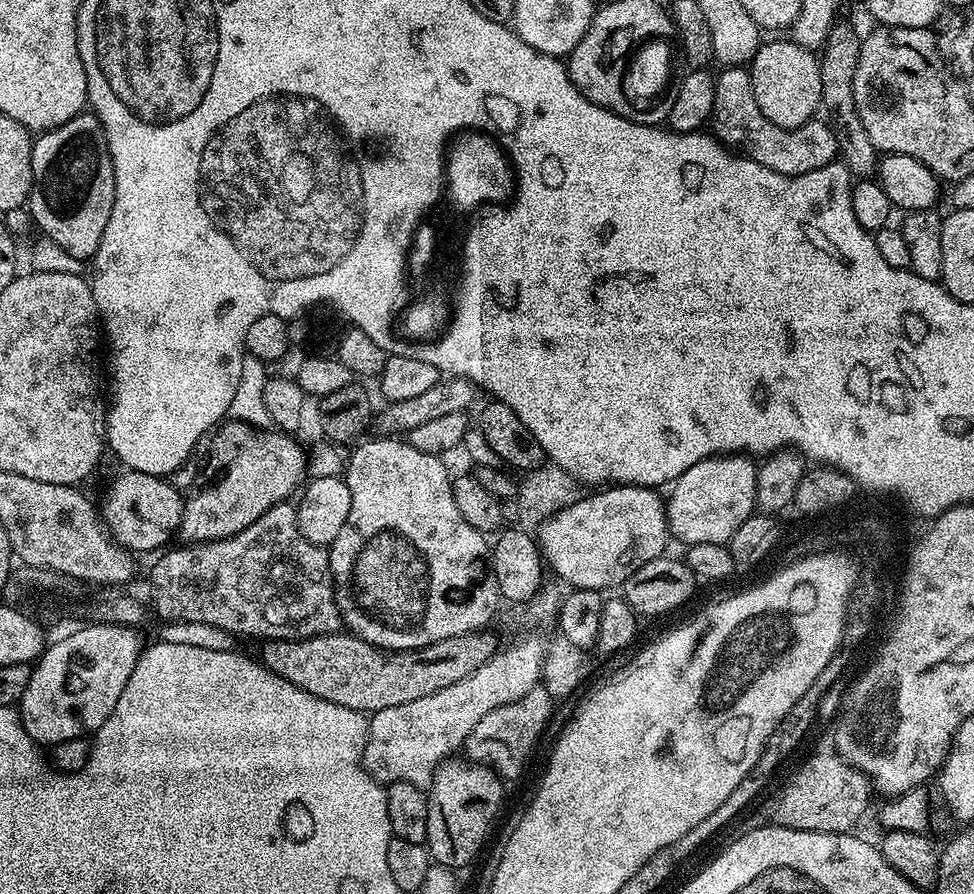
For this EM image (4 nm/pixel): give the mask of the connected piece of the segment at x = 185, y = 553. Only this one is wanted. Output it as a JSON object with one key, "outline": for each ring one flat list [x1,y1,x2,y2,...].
{"outline":[[285,502,266,510,266,514,262,514,262,518,258,518,258,522,246,526,246,530,242,530,230,538,179,547,169,547,167,551,160,554,165,554,165,556,157,555,155,557,155,559,157,558,156,565,148,572,148,592,152,595,150,604,155,615,156,612,160,615,161,621,185,620,186,622,209,623,210,626,221,627,222,630,236,636,237,634,240,636,260,636,259,638,264,640,309,640,312,636,325,636,331,632,341,631,342,621,336,605,336,585,332,583,332,572,328,569,328,548,306,539,303,532,300,531,300,521,297,520,296,509,291,503]]}

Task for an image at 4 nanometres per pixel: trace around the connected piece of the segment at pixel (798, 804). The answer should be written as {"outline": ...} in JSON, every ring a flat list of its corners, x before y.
{"outline":[[835,751,820,752,812,768,804,764,792,776,792,781,780,792,772,816,777,825,790,830,811,832,852,832,864,816,868,799,874,789,867,776,853,764,847,764]]}

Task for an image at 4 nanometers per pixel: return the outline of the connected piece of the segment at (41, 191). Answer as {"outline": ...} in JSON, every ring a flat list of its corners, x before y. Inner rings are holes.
{"outline":[[85,110,70,122,66,122,57,128,51,128,49,132,37,135,32,145,32,182,32,194,28,198,26,208,32,217,33,225,37,229,40,227,42,230,40,232,56,242,66,254,73,255,74,258,83,262,91,261,98,250,98,242,102,242,102,230,106,230,106,222,110,222,110,210,114,210,114,166,108,153,108,143,104,137,99,118,91,111]]}

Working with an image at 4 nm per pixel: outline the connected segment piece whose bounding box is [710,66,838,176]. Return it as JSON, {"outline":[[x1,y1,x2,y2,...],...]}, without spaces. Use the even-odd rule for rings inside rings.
{"outline":[[728,66,723,71,716,76,710,128,725,148,787,176,801,176,837,159,836,135,823,119,813,118,801,128,774,126,774,122,758,110,758,102,754,102,751,71,744,66]]}

